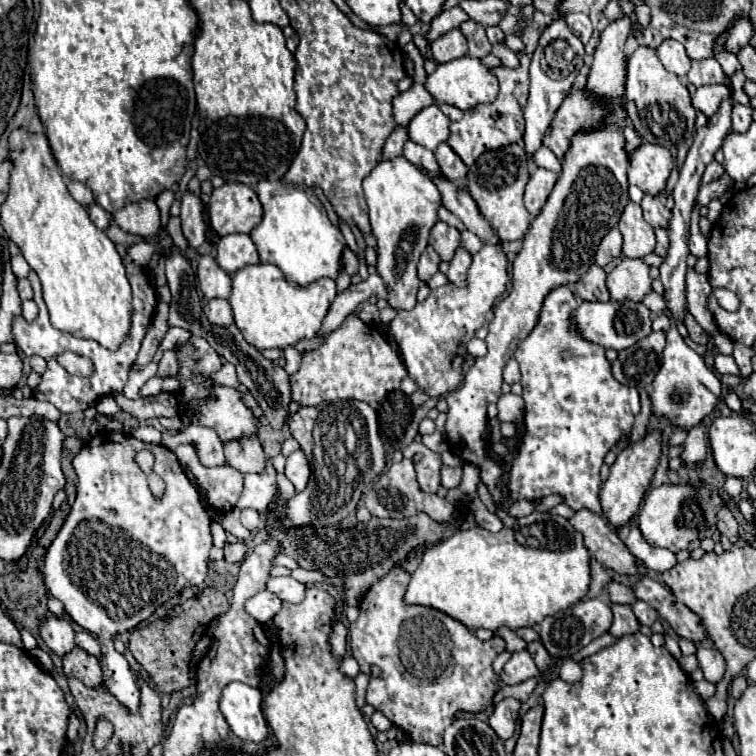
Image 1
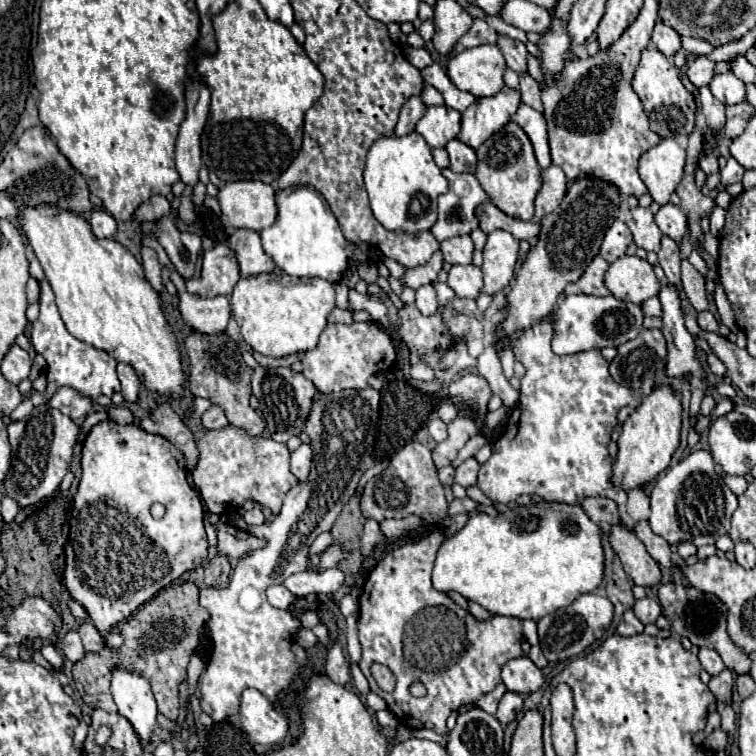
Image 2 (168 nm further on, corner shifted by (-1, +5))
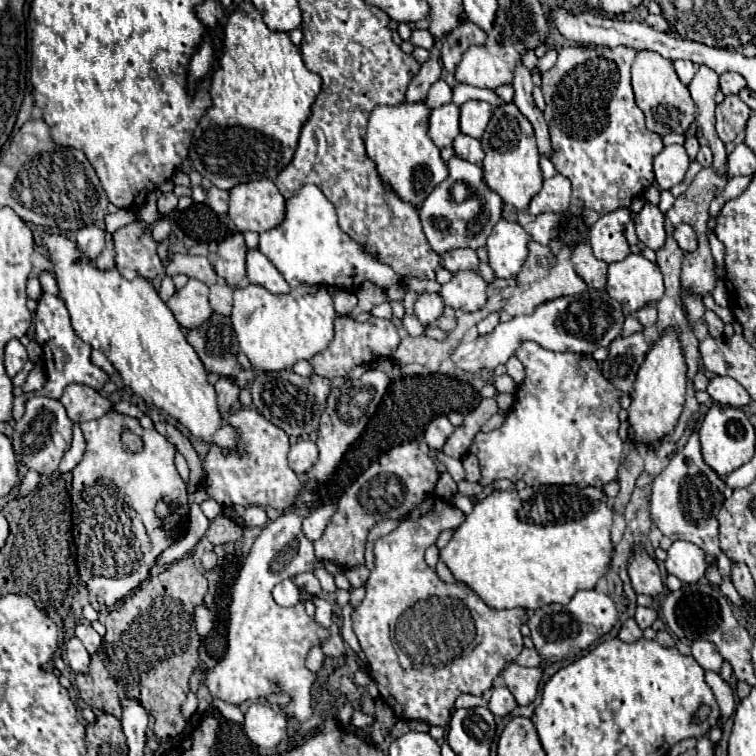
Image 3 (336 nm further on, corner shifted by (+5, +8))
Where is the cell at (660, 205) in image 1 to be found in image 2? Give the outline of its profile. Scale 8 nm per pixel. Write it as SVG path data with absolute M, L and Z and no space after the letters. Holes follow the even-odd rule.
M670 202L660 206L660 210L654 214L654 220L656 220L658 228L676 242L680 242L680 238L684 236L684 230L688 230L686 214L682 212L680 206L670 204Z

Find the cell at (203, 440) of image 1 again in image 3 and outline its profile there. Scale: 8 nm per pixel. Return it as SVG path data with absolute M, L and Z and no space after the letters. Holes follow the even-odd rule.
M220 377L220 381L214 387L216 387L216 393L218 393L218 405L222 407L222 413L228 413L230 405L240 395L240 385L230 377Z

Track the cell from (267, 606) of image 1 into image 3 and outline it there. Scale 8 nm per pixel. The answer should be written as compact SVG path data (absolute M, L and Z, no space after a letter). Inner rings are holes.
M288 579L278 583L274 587L272 595L274 595L274 601L278 605L282 605L282 607L294 607L296 603L300 603L300 589L292 581L288 581Z

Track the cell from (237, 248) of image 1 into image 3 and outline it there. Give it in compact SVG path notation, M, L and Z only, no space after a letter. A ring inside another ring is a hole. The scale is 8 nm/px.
M258 249L248 251L248 255L246 255L246 269L248 269L248 279L252 283L262 285L264 289L268 289L274 295L284 295L284 293L292 291L290 285L280 275L280 271Z

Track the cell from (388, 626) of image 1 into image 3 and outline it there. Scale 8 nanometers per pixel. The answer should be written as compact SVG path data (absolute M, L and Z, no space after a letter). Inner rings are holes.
M436 495L426 497L414 507L400 519L392 533L376 541L376 569L366 583L364 601L352 611L352 627L368 657L370 675L378 681L380 697L392 707L396 717L440 727L448 725L454 701L460 693L482 695L492 689L492 681L502 673L506 663L514 661L524 649L520 627L526 621L526 611L522 607L492 609L466 583L444 583L424 561L426 549L436 543L438 535L446 529L458 529L464 517L466 515L458 507Z

